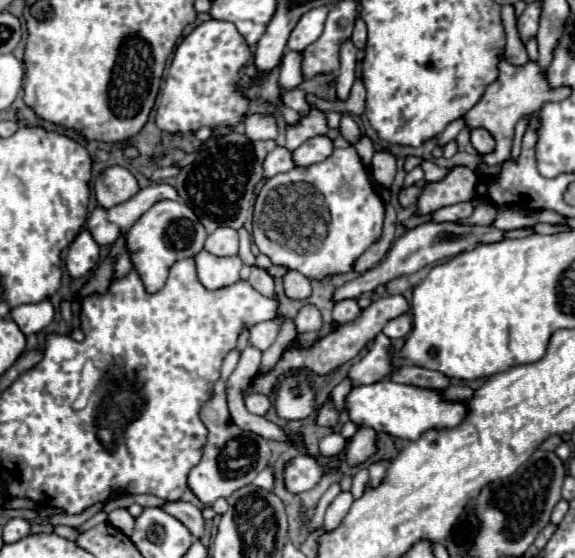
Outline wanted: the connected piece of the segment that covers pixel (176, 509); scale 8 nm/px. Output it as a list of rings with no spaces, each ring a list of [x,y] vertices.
[[[176,501],[176,503],[168,503],[162,507],[164,511],[168,511],[170,515],[174,515],[176,519],[180,519],[190,531],[194,537],[202,537],[206,527],[204,527],[204,517],[202,517],[202,511],[190,503],[184,503],[184,501]]]

